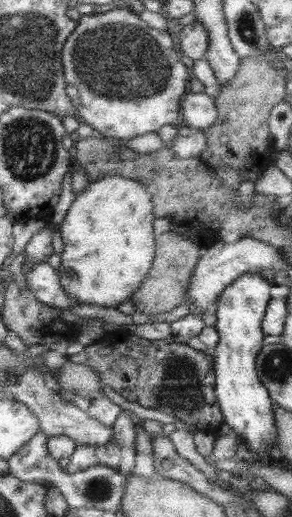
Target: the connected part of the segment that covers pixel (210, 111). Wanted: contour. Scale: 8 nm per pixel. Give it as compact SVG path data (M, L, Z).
M189 91L181 100L182 123L191 130L208 130L218 123L218 107L206 92Z

